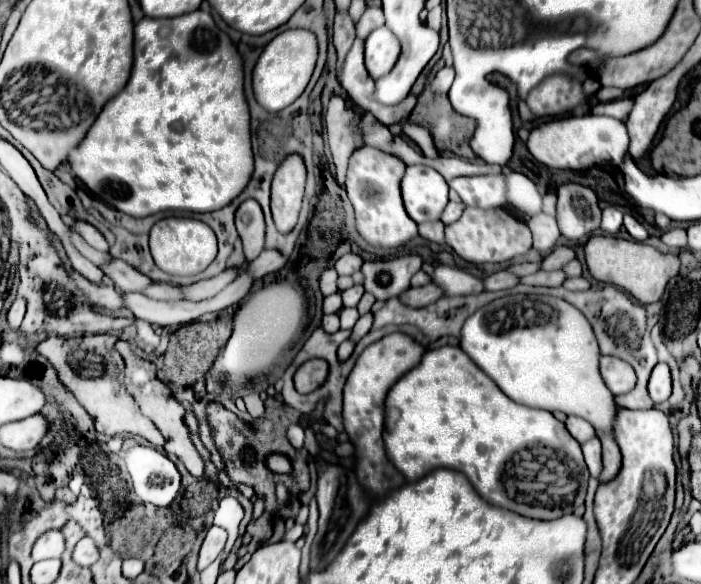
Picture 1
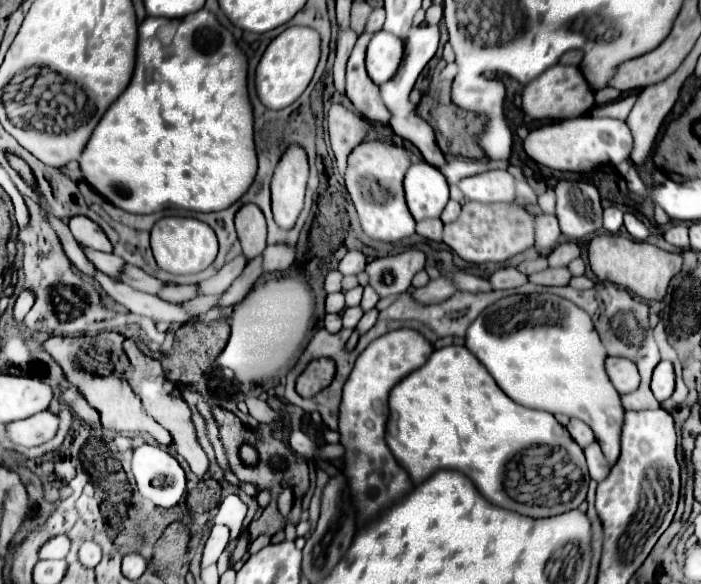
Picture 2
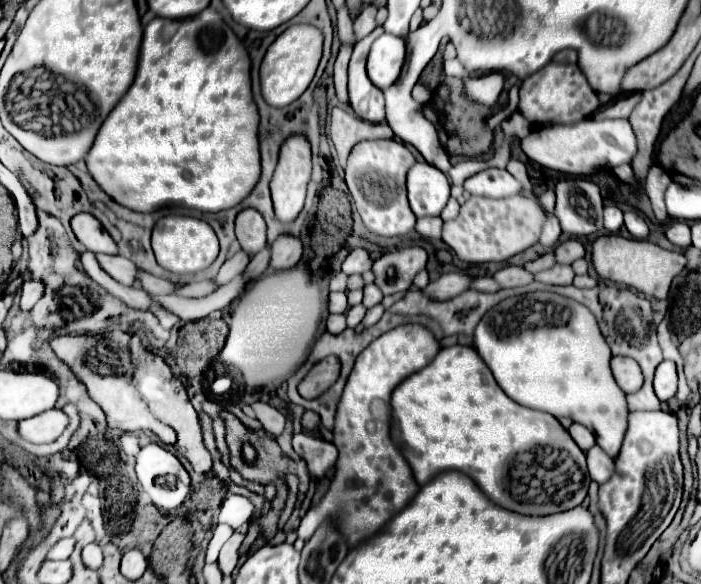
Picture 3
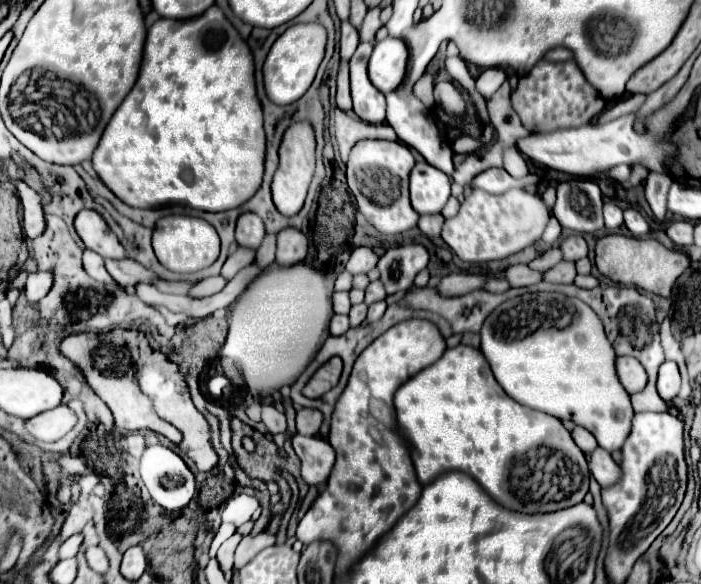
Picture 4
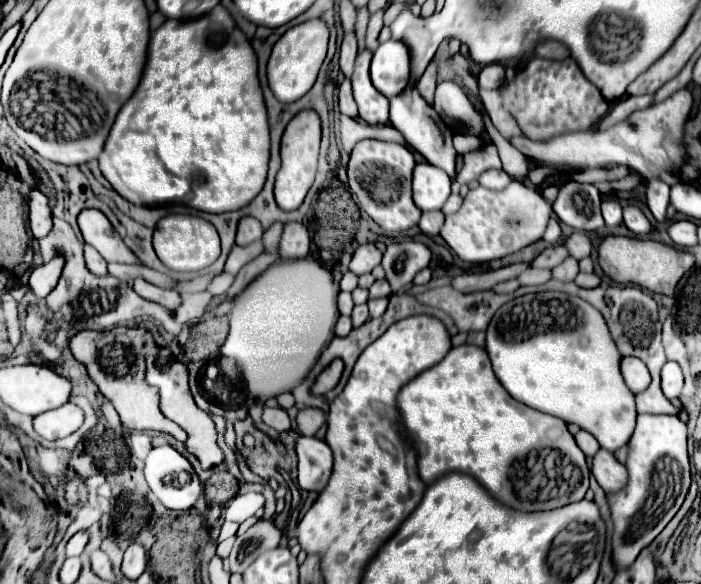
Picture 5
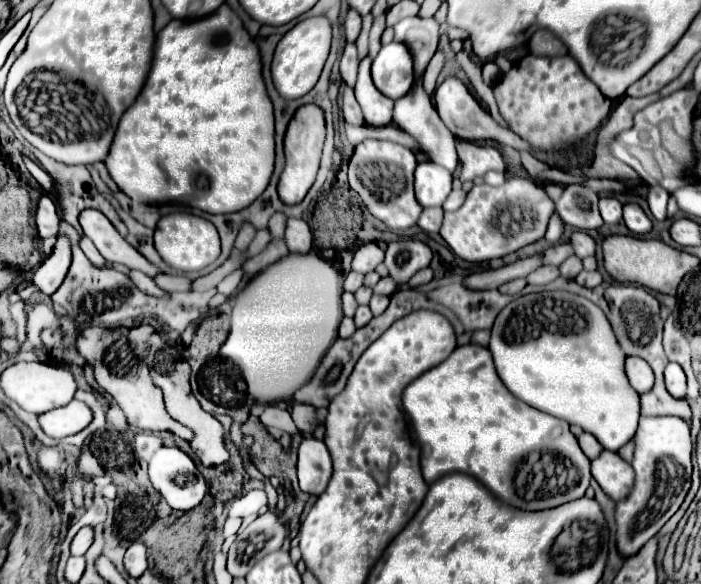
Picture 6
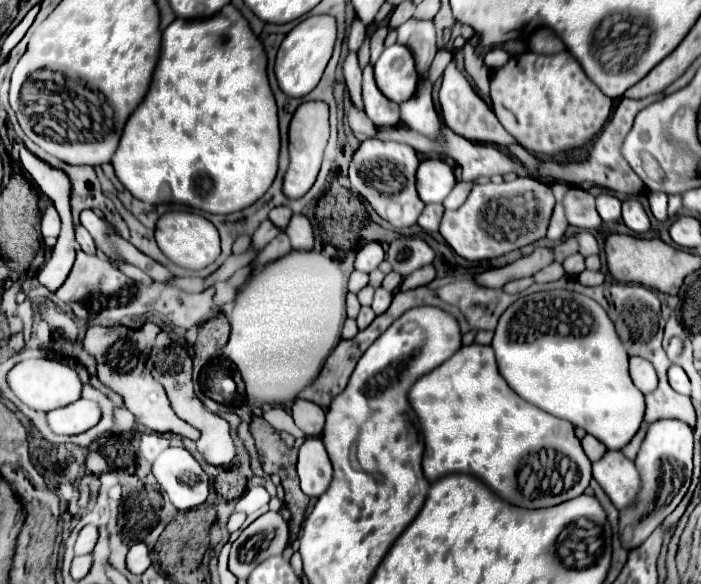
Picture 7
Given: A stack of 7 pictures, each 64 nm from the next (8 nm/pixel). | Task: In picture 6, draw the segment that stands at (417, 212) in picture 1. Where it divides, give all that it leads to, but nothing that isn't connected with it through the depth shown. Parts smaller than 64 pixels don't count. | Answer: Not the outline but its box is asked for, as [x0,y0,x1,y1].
[414,160,452,208]

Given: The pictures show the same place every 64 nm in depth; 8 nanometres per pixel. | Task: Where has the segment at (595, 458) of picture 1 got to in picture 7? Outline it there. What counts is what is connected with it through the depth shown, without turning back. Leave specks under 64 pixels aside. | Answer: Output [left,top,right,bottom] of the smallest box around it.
[592,452,640,510]

